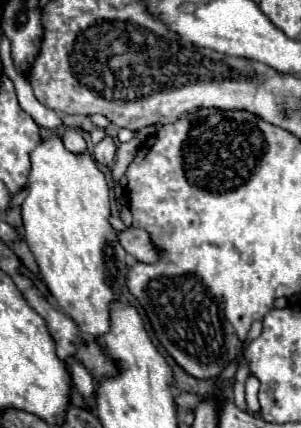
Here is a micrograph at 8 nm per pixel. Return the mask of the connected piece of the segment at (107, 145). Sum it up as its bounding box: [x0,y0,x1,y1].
[94,138,116,166]

